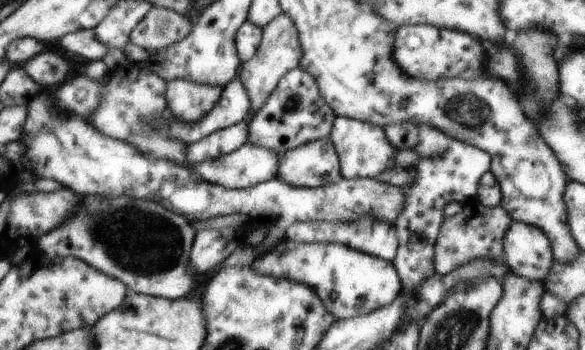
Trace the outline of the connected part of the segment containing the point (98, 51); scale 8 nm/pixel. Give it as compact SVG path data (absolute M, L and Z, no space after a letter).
M82 29L78 32L65 34L59 38L57 45L62 44L70 52L78 52L82 58L88 61L102 60L109 49L96 38L93 30Z

